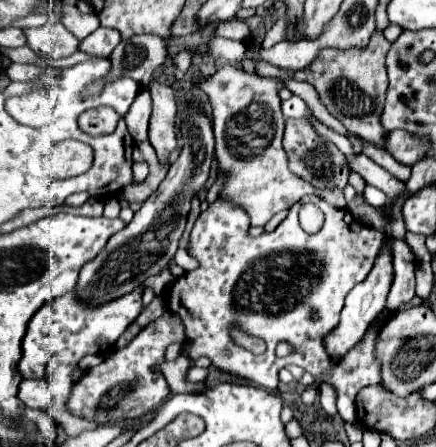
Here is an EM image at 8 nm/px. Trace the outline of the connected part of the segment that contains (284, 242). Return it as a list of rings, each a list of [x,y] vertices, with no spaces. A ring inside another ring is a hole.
[[[218,197],[210,203],[194,223],[188,253],[200,261],[200,267],[176,279],[166,293],[168,309],[178,313],[186,327],[186,355],[190,353],[190,359],[208,357],[218,369],[230,375],[242,375],[268,391],[276,391],[278,371],[282,367],[298,365],[322,383],[332,385],[336,389],[338,415],[344,421],[354,421],[356,393],[368,385],[378,385],[382,379],[380,359],[376,357],[378,335],[386,319],[398,313],[400,305],[410,303],[416,295],[414,251],[406,241],[390,239],[386,233],[352,219],[350,211],[336,209],[318,197],[304,197],[292,205],[288,217],[272,233],[250,237],[249,227],[248,214],[228,197]],[[304,203],[316,205],[326,215],[322,229],[314,235],[306,233],[298,223],[298,211]],[[388,245],[392,253],[394,281],[386,307],[364,333],[362,341],[334,361],[326,351],[324,339],[336,329],[346,295],[354,285],[366,279],[378,253]],[[234,321],[238,321],[250,335],[266,341],[266,351],[262,355],[254,355],[232,343],[228,327]],[[278,341],[292,343],[296,353],[286,359],[276,357],[274,349]]]

